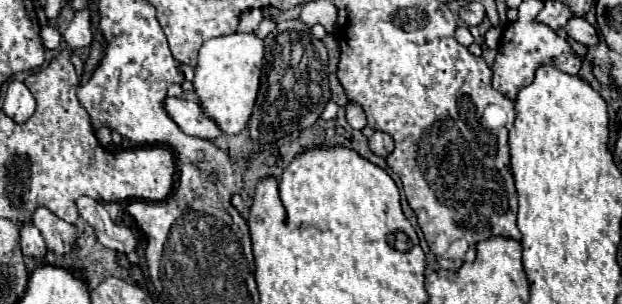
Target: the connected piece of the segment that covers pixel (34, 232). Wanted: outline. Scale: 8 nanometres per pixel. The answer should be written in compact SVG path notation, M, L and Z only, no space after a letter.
M28 223L28 225L20 231L20 245L22 245L22 253L28 255L28 257L34 257L34 259L42 259L42 257L46 257L46 253L48 253L40 231L38 231L32 223Z

